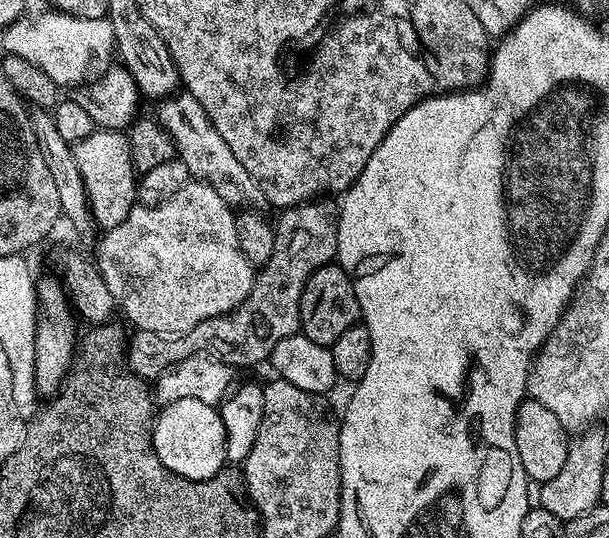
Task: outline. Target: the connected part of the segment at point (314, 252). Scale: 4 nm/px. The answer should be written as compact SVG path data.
M314 199L304 201L302 205L282 208L273 225L275 248L271 251L271 259L260 266L247 299L243 299L243 303L231 312L207 319L199 323L199 327L191 327L191 331L180 335L136 330L127 341L128 368L138 377L156 379L172 364L195 354L211 355L234 367L268 362L275 346L300 330L301 300L307 279L311 279L319 267L330 264L336 258L339 209L329 201L332 200Z

